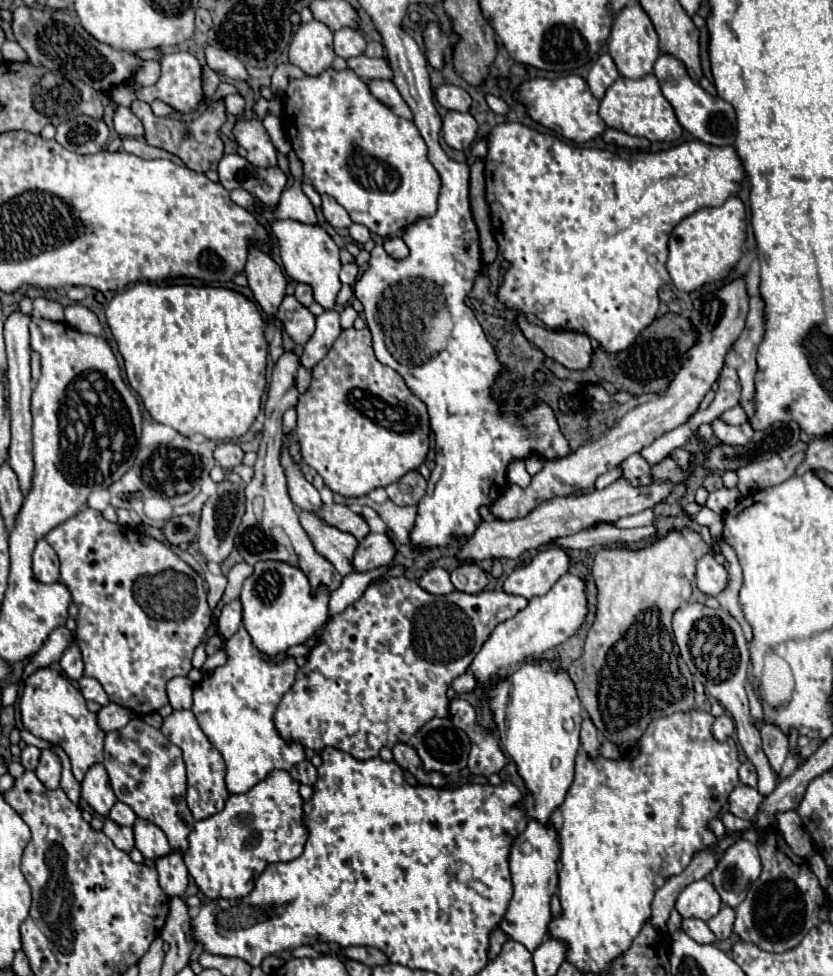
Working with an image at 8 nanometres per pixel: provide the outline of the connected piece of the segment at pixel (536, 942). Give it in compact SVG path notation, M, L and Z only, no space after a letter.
M529 821L527 829L515 839L509 855L513 899L507 907L505 917L499 923L499 929L505 931L513 941L525 945L529 953L533 953L543 943L547 933L547 923L551 919L549 901L557 887L557 859L559 859L559 843L555 829L551 825Z

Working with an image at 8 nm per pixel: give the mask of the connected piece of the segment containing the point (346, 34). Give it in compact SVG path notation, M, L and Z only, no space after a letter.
M343 27L335 31L335 53L343 59L351 59L357 55L363 55L365 51L365 39L359 31Z

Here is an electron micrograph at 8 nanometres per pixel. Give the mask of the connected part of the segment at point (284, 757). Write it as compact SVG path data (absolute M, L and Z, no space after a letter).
M243 627L225 641L229 661L217 667L193 689L193 715L213 747L223 755L227 765L227 789L231 793L245 793L253 789L269 773L281 769L289 771L293 765L305 761L305 749L283 741L273 725L273 713L281 697L291 689L297 673L295 659L285 659L281 665L269 665L261 651L257 651Z

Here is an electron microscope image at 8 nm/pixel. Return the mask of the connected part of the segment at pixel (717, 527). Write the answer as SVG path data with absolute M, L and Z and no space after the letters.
M707 507L702 508L698 513L689 514L692 521L709 528L711 535L714 537L714 544L718 544L718 538L723 530L723 516L716 514Z

